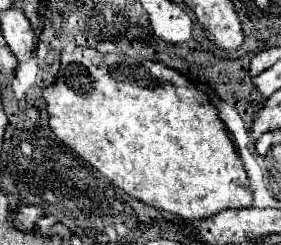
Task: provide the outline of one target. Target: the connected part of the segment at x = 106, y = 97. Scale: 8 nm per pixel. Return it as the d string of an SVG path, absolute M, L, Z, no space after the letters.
M71 47L67 53L61 53L61 69L57 73L57 79L53 85L43 89L43 99L47 103L47 113L49 113L49 127L51 131L77 155L81 155L87 163L91 163L101 175L105 175L109 181L119 185L127 195L135 197L137 201L143 201L155 209L179 215L181 219L187 221L197 221L211 217L223 209L241 209L241 207L251 207L253 205L253 193L249 185L249 177L243 169L243 161L231 141L229 131L225 129L225 123L219 119L217 109L211 105L211 99L199 91L193 83L189 83L179 71L165 67L155 61L145 61L141 55L131 55L131 53L99 53L91 47Z

